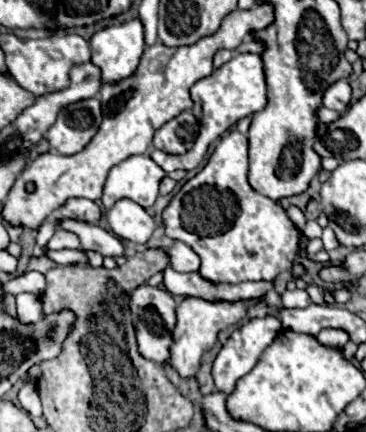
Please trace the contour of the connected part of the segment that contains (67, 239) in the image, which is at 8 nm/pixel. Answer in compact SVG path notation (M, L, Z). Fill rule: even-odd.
M58 228L54 236L48 242L50 250L62 250L62 248L80 248L80 240L76 238L74 232L68 232L64 228Z

